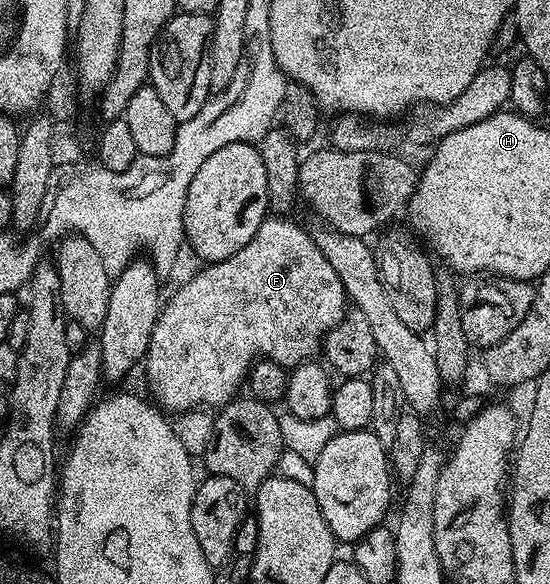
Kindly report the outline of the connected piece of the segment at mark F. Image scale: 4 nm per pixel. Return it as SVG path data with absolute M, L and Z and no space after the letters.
M281 215L266 216L264 223L259 227L259 231L255 231L251 243L247 243L247 247L235 251L235 255L231 255L227 259L206 264L201 267L205 269L199 270L190 281L183 282L170 297L168 294L167 300L161 306L161 312L157 314L157 322L151 331L151 343L143 362L145 377L149 380L150 391L153 392L154 398L152 397L152 400L162 410L184 411L191 410L194 407L214 407L213 405L224 407L242 392L249 370L258 361L262 359L274 361L286 367L304 365L306 361L318 356L326 335L343 320L347 312L347 294L339 275L335 275L335 267L331 267L331 263L327 261L323 251L315 243L312 232L308 228L304 229L303 226L296 225L295 222L289 220L293 219L286 219Z

